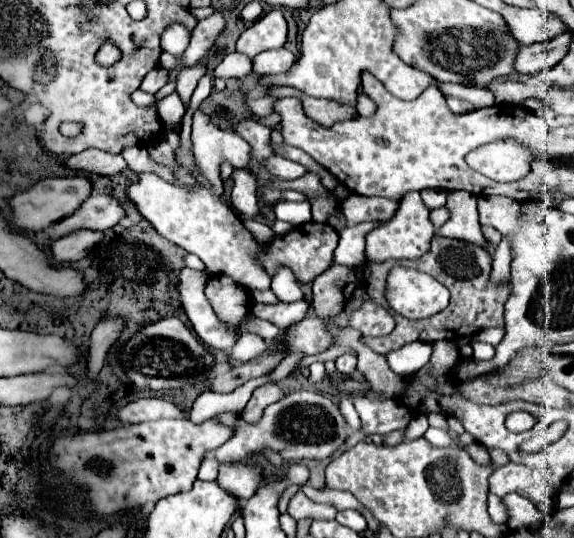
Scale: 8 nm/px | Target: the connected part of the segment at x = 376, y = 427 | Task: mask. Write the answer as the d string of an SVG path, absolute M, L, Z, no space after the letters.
M359 395L353 399L353 405L361 417L361 429L349 431L341 451L349 451L365 435L373 435L373 433L387 435L395 429L405 429L413 415L413 413L409 413L409 409L405 409L405 405L397 403L395 399L369 401L369 399L363 399L363 395Z

